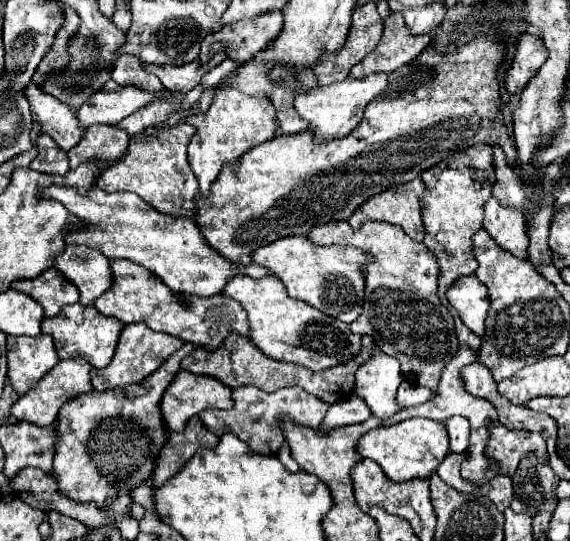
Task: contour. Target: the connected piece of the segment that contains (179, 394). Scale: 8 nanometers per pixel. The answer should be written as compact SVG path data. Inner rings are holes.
M179 370L175 374L175 378L171 380L171 384L167 386L163 398L161 398L161 418L167 430L171 432L181 432L181 428L185 428L189 416L203 412L205 408L219 408L219 410L229 410L233 406L231 400L231 390L221 384L219 380L215 380L213 376L203 376L203 374L191 374L187 370Z

